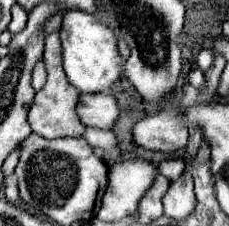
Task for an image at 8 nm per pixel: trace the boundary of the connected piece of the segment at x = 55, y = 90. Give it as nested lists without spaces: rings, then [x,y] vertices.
[[[53,32],[45,38],[45,54],[43,54],[43,62],[45,62],[45,70],[47,70],[47,82],[45,86],[35,94],[35,100],[29,108],[29,124],[31,130],[47,140],[53,138],[65,138],[65,136],[81,136],[85,126],[79,122],[77,114],[75,114],[75,104],[77,104],[77,88],[73,88],[63,72],[61,66],[61,44],[59,44],[59,34]]]

